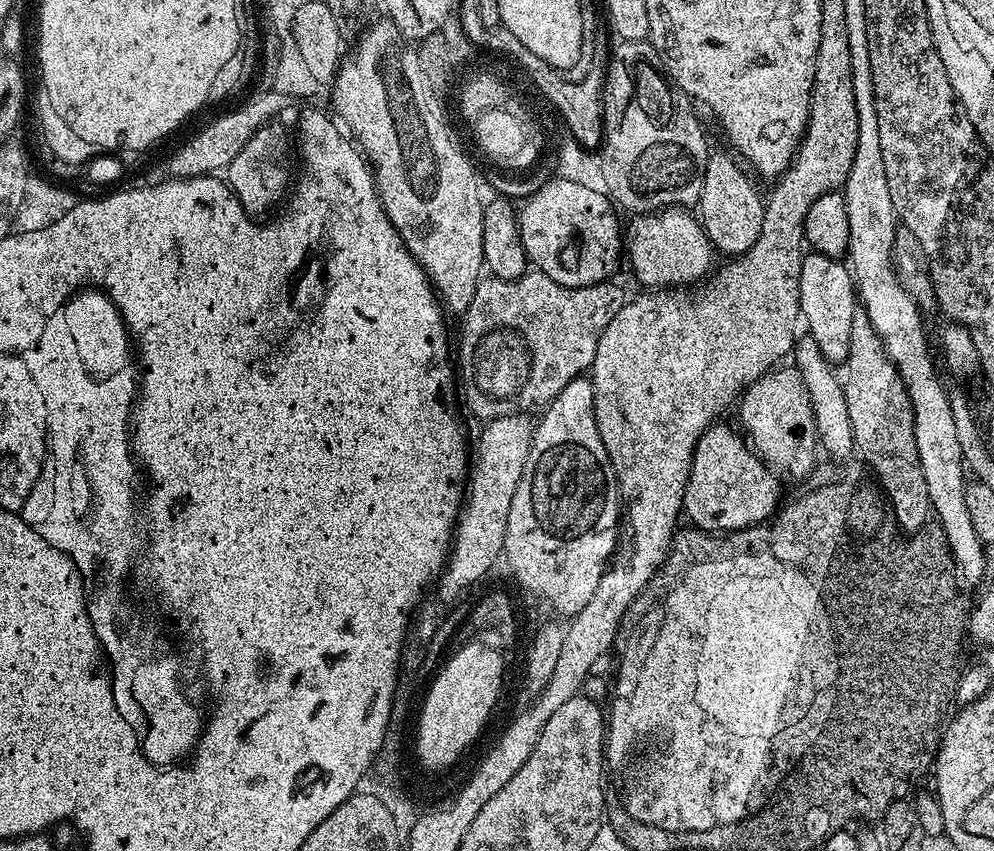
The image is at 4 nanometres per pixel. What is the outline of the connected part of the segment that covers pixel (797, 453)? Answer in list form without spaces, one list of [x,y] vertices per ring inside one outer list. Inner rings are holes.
[[[792,366],[783,368],[765,372],[744,389],[738,400],[740,420],[744,423],[743,431],[751,447],[765,464],[781,473],[784,471],[792,476],[804,476],[816,464],[816,423],[800,373]]]

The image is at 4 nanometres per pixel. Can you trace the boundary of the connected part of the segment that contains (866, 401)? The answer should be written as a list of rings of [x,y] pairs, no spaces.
[[[857,310],[854,314],[854,322],[850,326],[850,350],[848,351],[848,358],[842,365],[842,383],[844,385],[844,397],[846,398],[846,406],[850,410],[850,426],[852,427],[852,443],[855,451],[860,452],[859,459],[863,461],[865,465],[874,473],[875,483],[878,485],[879,490],[886,497],[887,507],[890,509],[891,515],[901,529],[904,530],[920,530],[924,523],[927,522],[928,516],[930,520],[930,513],[932,512],[932,503],[930,498],[926,494],[926,478],[922,478],[922,466],[920,465],[920,459],[918,458],[918,442],[914,442],[914,410],[912,409],[912,403],[908,397],[908,387],[905,386],[902,378],[898,374],[898,370],[894,366],[892,359],[888,357],[888,351],[884,348],[884,343],[880,340],[880,335],[874,330],[874,326],[870,322],[870,318],[863,312],[863,310]]]

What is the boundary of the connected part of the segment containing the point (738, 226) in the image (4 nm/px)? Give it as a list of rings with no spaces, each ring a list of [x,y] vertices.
[[[709,159],[698,201],[698,209],[700,208],[698,219],[704,226],[704,232],[708,236],[708,243],[712,245],[717,253],[732,252],[728,254],[739,254],[748,252],[750,246],[754,246],[754,242],[758,242],[758,234],[762,230],[764,205],[765,201],[762,196],[756,193],[756,188],[748,181],[747,174],[734,161]]]

